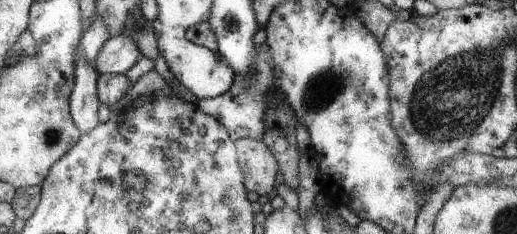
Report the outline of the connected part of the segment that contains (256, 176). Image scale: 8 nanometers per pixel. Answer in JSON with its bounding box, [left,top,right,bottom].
[235,138,278,195]

